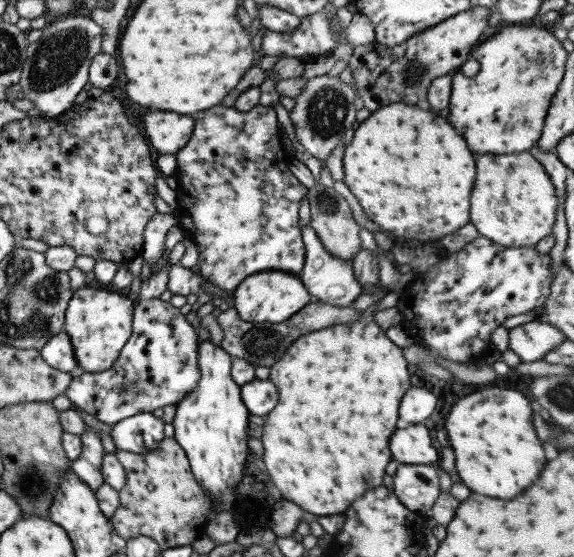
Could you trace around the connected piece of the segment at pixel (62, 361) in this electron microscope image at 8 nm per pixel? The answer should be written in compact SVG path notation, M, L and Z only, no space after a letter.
M63 331L52 335L39 350L42 360L56 370L77 374L80 368L74 360L72 345L68 335Z

